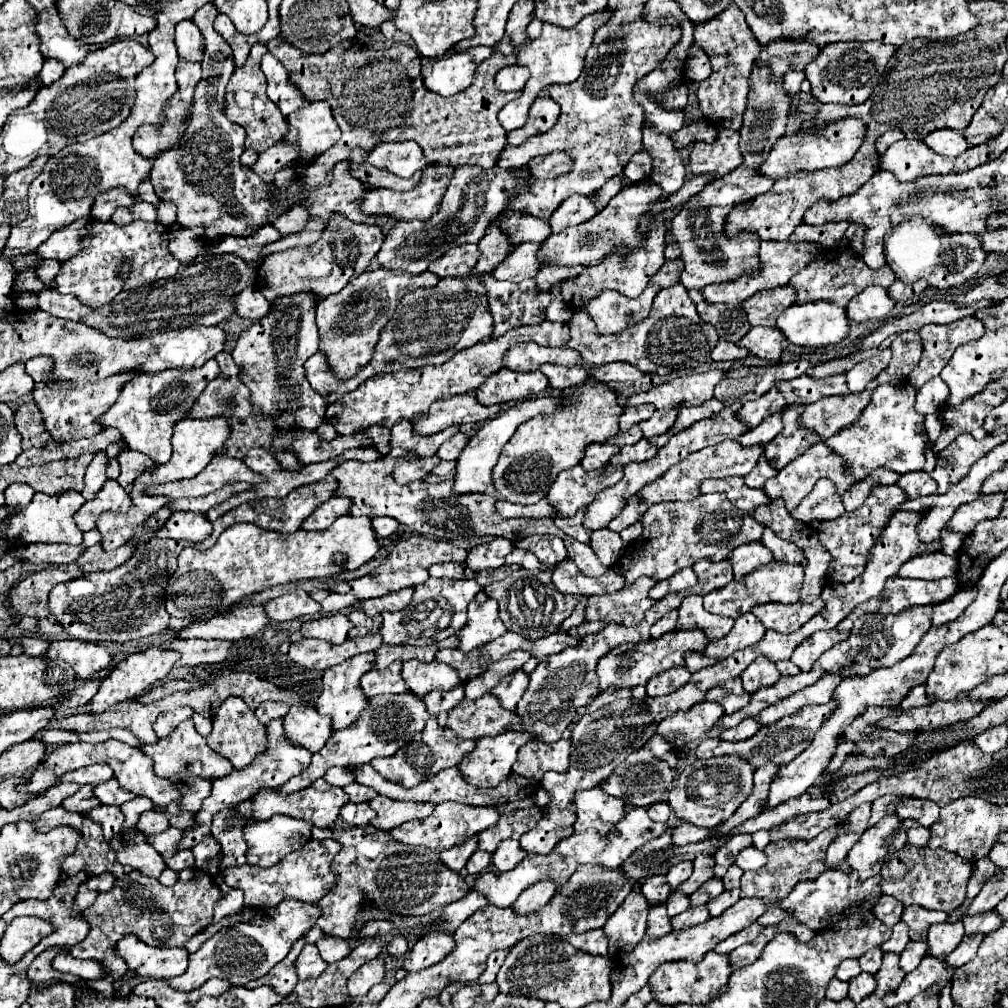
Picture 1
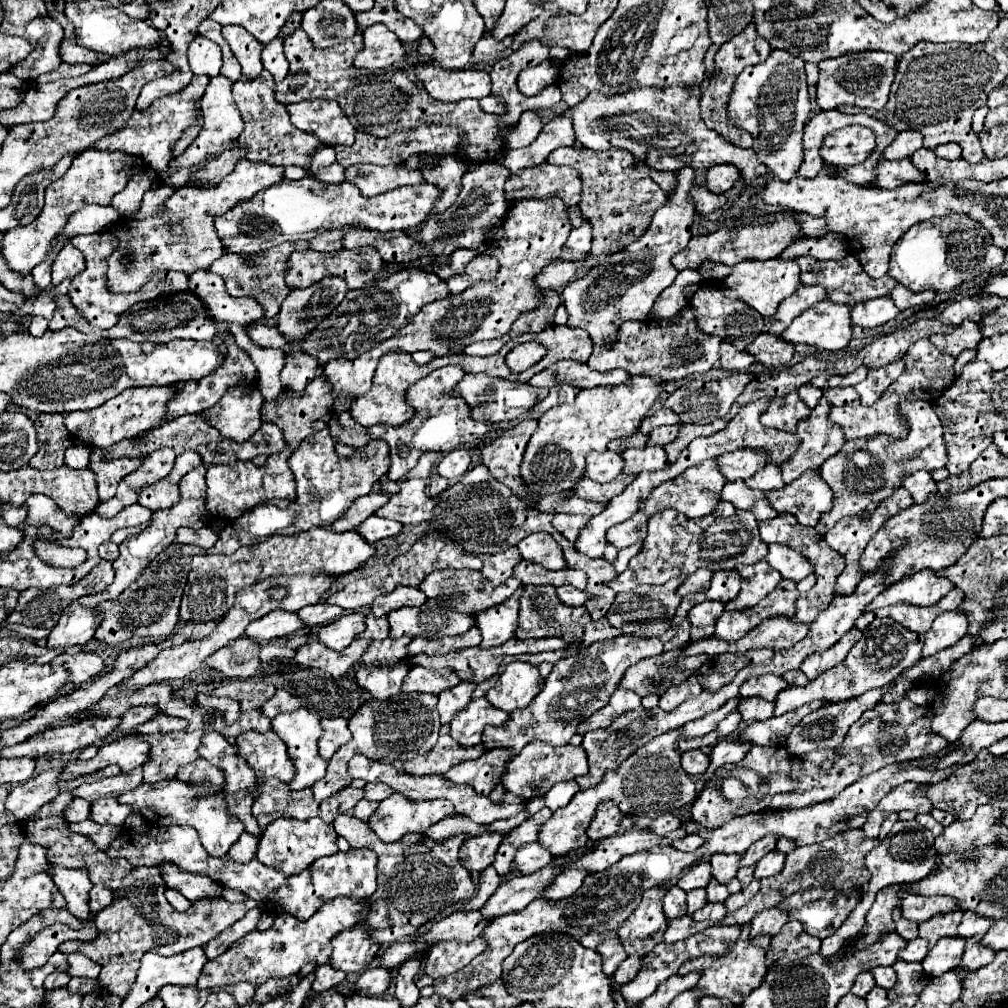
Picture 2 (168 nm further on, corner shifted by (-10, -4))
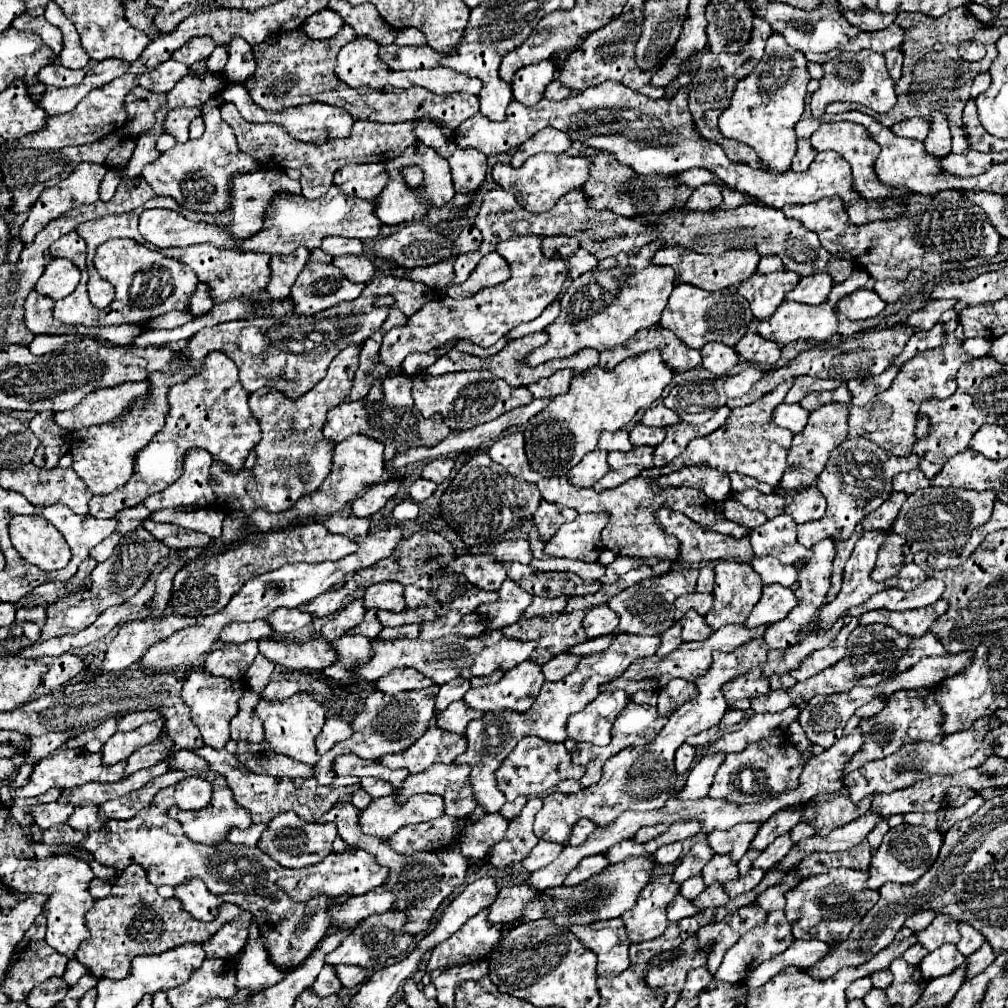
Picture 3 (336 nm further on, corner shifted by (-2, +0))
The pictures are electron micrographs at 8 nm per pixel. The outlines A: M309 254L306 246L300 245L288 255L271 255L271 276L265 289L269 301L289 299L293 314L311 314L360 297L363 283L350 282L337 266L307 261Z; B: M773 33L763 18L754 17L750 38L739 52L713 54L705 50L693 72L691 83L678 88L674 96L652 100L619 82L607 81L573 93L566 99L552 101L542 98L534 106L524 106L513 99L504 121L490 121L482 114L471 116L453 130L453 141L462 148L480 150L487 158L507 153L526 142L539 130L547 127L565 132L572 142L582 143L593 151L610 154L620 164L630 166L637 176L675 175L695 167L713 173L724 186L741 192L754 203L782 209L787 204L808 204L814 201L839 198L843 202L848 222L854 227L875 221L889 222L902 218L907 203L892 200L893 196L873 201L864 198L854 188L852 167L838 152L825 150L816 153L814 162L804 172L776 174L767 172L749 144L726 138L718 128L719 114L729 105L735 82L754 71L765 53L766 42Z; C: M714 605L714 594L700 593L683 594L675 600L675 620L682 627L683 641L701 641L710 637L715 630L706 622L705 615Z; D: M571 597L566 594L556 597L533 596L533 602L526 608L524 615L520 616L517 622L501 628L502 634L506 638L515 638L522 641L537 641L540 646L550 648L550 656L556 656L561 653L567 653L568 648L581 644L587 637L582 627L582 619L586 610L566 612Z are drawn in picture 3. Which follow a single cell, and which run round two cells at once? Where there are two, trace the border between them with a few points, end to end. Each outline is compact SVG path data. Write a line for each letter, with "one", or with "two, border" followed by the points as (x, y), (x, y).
A: two, border (307, 261), (290, 286), (289, 298)
B: two, border (691, 82), (688, 109), (699, 133), (705, 139), (715, 141), (732, 160), (761, 168)
C: two, border (704, 616), (692, 608), (682, 615), (679, 622)
D: two, border (564, 611), (533, 615), (531, 617), (524, 615)

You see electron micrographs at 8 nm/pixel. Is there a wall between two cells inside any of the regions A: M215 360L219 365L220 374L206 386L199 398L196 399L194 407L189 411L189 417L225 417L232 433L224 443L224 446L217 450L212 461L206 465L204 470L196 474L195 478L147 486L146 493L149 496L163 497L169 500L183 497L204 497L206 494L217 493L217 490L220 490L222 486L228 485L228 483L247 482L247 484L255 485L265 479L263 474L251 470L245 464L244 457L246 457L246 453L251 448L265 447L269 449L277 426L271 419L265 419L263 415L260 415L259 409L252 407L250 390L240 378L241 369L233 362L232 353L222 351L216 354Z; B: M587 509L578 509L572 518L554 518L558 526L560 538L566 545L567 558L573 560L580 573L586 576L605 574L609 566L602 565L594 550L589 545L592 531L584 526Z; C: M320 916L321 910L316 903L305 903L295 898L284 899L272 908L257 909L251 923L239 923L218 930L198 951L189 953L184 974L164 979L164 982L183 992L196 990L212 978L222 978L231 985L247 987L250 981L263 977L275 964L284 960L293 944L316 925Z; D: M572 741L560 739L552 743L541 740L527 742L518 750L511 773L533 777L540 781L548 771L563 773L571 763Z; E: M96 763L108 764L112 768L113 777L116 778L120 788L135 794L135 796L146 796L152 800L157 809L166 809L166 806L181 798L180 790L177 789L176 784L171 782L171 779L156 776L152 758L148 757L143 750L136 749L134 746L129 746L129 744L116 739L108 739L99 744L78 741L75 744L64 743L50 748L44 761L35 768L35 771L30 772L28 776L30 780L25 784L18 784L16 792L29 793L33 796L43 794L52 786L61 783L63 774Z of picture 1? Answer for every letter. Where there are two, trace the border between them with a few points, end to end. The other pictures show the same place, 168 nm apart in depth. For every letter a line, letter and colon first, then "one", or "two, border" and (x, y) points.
A: two, border (217, 453), (221, 452), (228, 456), (243, 459)
B: two, border (562, 532), (575, 539), (588, 544)
C: one
D: one
E: one

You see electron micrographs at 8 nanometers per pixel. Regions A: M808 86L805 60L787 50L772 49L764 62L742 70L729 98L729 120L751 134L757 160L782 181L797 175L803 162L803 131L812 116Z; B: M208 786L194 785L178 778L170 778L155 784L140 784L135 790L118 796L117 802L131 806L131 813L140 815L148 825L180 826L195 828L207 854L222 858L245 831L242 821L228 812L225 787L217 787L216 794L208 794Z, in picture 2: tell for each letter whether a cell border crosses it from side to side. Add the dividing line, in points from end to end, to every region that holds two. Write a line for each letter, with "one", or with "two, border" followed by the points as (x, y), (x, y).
A: one
B: one

